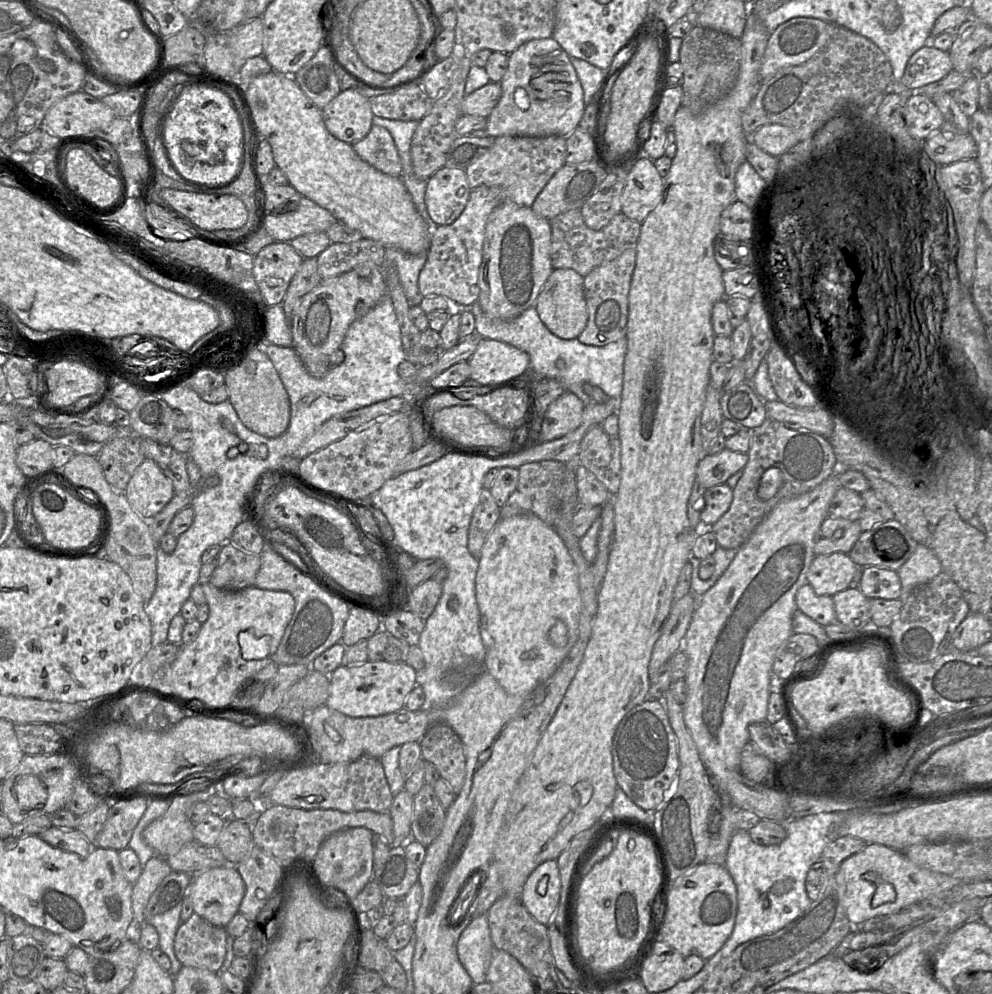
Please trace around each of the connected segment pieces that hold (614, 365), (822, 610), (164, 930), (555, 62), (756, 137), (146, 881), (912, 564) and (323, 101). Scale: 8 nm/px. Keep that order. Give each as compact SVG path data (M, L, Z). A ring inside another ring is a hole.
M478 302L468 308L475 317L476 332L483 338L494 339L528 353L530 369L527 373L534 379L548 378L560 382L566 391L574 393L588 406L591 397L585 394L583 384L589 383L600 387L611 399L618 402L623 389L624 360L627 352L627 339L622 338L603 347L585 345L578 339L566 340L554 335L541 321L535 306L528 308L521 315L512 320L501 320L488 316ZM558 359L565 361L565 368L557 367Z
M809 583L798 589L795 602L798 610L823 627L836 621L832 596L817 595Z
M180 902L167 912L158 914L148 921L158 933L158 948L165 953L170 960L171 968L167 972L172 977L175 977L182 967L182 964L174 953L174 939L180 925L181 909L182 903Z
M552 37L525 42L509 55L508 67L500 81L501 97L487 117L487 136L567 137L578 126L585 110L583 89L570 56Z
M781 124L760 127L750 137L750 141L774 157L780 157L799 142L794 131Z
M154 856L145 864L137 881L132 886L131 936L137 941L137 933L144 923L144 910L147 902L162 880L172 872L165 857Z
M917 544L914 553L898 570L902 586L901 598L908 597L914 588L928 583L941 571L936 554L928 547Z
M323 45L306 65L291 76L320 110L341 92L335 73L335 60Z

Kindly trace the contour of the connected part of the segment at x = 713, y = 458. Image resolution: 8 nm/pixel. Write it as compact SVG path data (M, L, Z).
M723 449L715 455L704 455L696 469L697 481L705 488L724 484L737 471L743 470L748 454Z

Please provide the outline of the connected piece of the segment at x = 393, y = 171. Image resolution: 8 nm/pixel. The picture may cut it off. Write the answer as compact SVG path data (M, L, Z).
M372 125L370 132L352 145L355 153L372 167L392 177L400 177L401 160L389 131Z

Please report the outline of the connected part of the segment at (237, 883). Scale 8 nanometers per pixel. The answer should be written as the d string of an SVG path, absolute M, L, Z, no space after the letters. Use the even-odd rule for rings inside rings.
M236 865L211 868L190 875L191 882L184 896L189 897L194 913L214 926L225 928L239 912L240 903L245 895L245 884Z

